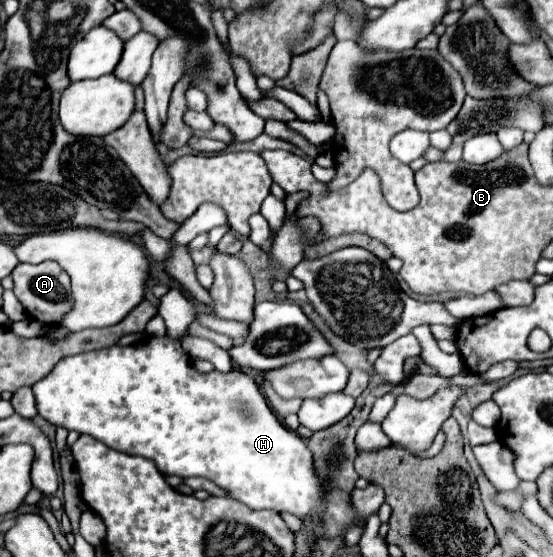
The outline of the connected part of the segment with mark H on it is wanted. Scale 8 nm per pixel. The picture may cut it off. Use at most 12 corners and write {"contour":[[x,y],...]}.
{"contour":[[148,336],[62,358],[50,424],[256,510],[354,522],[244,372]]}

